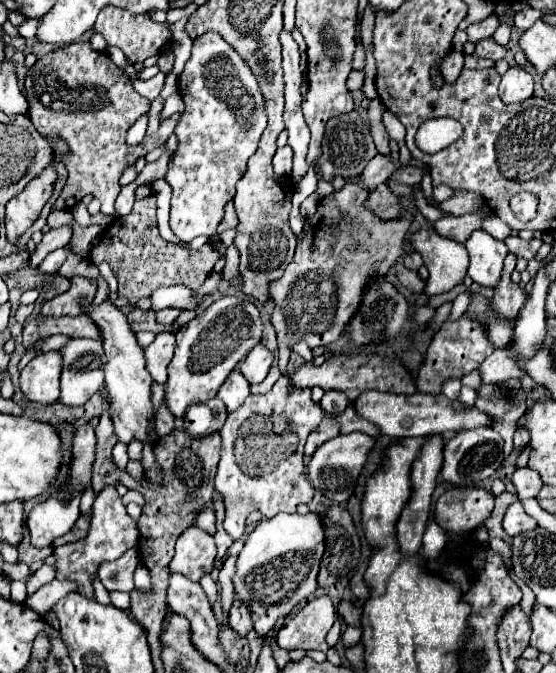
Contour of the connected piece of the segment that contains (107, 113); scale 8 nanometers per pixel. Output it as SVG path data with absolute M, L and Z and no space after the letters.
M73 42L39 58L27 70L25 96L29 102L29 118L35 128L47 140L55 136L65 138L71 148L71 156L65 158L69 178L53 206L67 210L71 210L83 196L93 194L101 202L101 214L115 214L121 174L133 166L137 158L165 146L181 118L181 114L173 114L171 118L161 120L157 136L147 136L141 144L129 148L125 144L125 132L139 114L148 112L151 102L135 92L129 76L111 62L109 54L91 50L89 42Z

